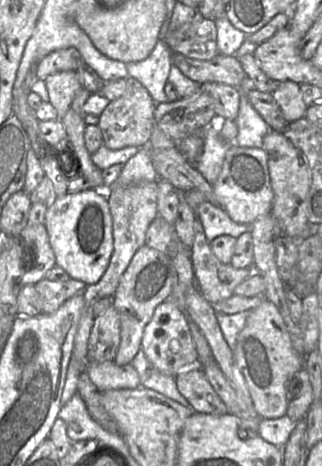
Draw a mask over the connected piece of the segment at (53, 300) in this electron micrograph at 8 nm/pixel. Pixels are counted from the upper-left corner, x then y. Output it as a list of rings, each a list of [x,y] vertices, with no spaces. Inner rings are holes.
[[[43,278],[34,287],[42,301],[42,313],[53,314],[68,299],[82,293],[86,284],[72,278],[64,282],[50,281]]]

